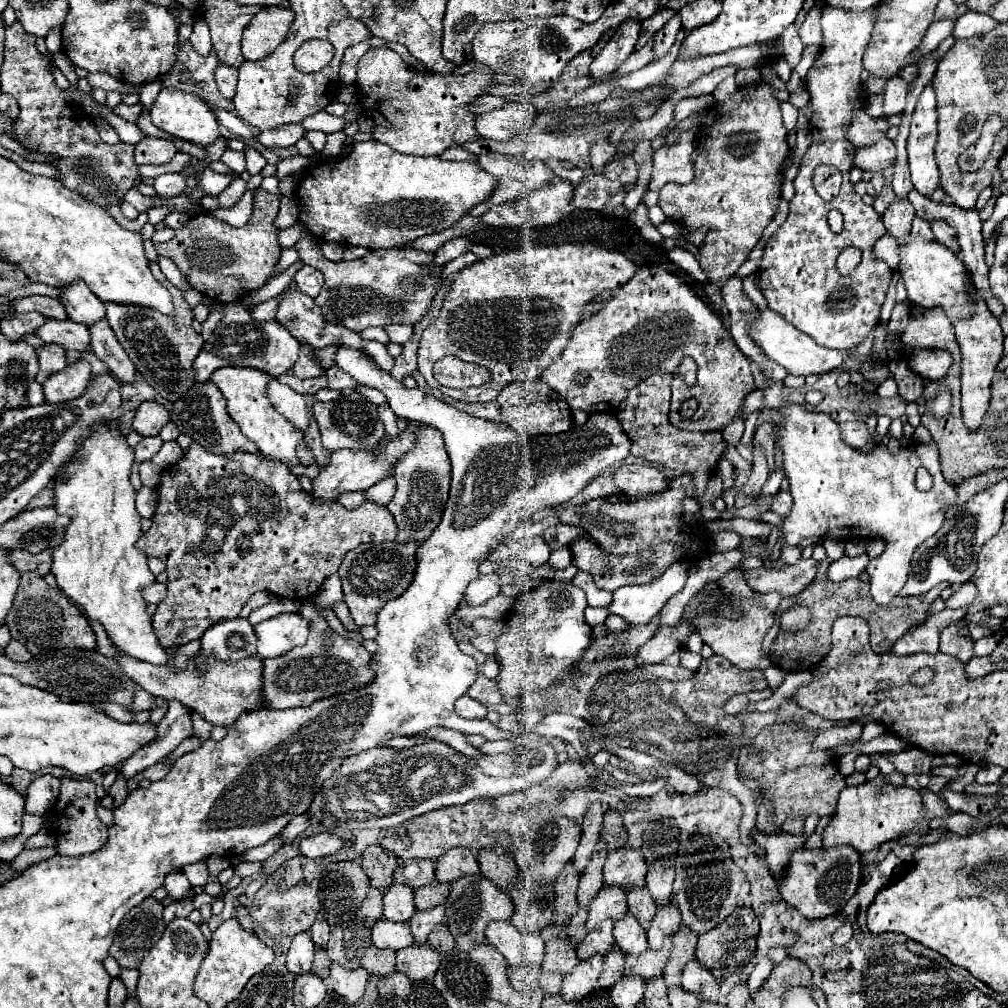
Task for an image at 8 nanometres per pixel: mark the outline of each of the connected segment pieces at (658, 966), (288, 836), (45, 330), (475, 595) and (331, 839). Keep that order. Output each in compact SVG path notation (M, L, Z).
M667 937L661 949L647 949L645 953L641 953L641 957L625 957L625 975L639 975L643 979L663 975L669 949L671 949L671 939Z
M305 813L305 815L297 815L297 817L293 817L291 821L289 821L289 825L279 833L281 837L283 837L283 841L285 843L291 843L297 835L301 835L307 827L311 825L311 821L309 821L309 815Z
M45 319L45 323L35 333L45 343L59 343L65 349L83 351L89 347L89 331L85 325L77 325L73 321L57 321L57 319Z
M495 573L479 575L465 589L465 605L477 607L477 605L483 605L485 601L489 601L495 595L499 595L499 577Z
M317 833L317 835L311 835L311 837L303 837L299 841L301 855L311 857L311 859L335 855L341 849L341 845L343 845L343 841L333 833Z

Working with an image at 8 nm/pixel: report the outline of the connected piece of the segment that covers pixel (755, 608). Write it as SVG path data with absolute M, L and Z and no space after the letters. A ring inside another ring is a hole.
M765 593L765 595L755 595L755 599L745 601L745 617L741 619L725 619L719 613L707 611L705 615L695 619L697 631L701 633L703 641L721 657L729 659L735 667L739 669L767 669L771 665L769 655L761 651L763 645L763 637L765 633L771 629L773 621L775 621L775 611L777 605L781 603L781 595L779 593Z

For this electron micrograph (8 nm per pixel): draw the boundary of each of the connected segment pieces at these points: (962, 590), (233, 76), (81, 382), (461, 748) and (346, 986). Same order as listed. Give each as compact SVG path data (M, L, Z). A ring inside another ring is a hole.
M967 581L967 583L963 583L953 595L951 595L951 599L945 603L949 609L959 609L959 607L967 607L973 599L975 599L975 595L977 595L977 589L975 589L975 585L971 583L971 581Z
M219 65L215 71L215 81L225 99L231 101L233 93L237 91L237 69L229 65Z
M79 359L77 363L67 365L63 371L57 371L45 379L43 383L45 403L61 403L79 397L85 391L91 377L93 373L87 361Z
M433 727L433 729L425 731L423 735L427 735L427 737L435 739L435 741L441 741L441 743L449 745L449 747L457 749L459 753L467 755L467 757L481 757L481 753L479 753L475 747L471 747L471 745L465 741L465 735L463 735L463 733L457 733L457 731L453 731L453 729Z
M339 963L331 965L331 989L345 997L347 1001L359 1001L363 997L365 991L365 983L367 983L369 973L365 973L365 969L357 967L357 969L345 969Z

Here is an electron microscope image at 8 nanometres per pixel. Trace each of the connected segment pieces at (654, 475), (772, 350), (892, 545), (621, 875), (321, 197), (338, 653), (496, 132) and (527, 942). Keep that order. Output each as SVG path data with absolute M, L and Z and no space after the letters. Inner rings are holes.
M621 465L613 481L627 497L649 497L667 489L665 473L651 465Z
M765 309L765 311L757 311L755 321L749 327L749 339L753 339L753 343L757 347L761 347L761 351L773 359L775 363L779 363L781 367L787 369L787 373L791 375L811 375L811 373L827 373L831 369L837 369L843 359L847 355L851 355L851 351L837 351L837 349L827 349L817 345L809 335L801 333L799 329L795 329L789 321L785 321L785 317L781 317L779 313Z
M783 403L779 409L781 423L775 431L775 445L783 451L783 471L791 485L793 495L793 509L783 519L783 541L787 545L799 545L801 539L809 537L837 537L837 539L849 539L849 537L881 537L885 541L883 555L869 560L866 571L869 573L871 583L871 597L877 605L889 605L893 597L901 591L901 587L907 581L907 575L911 571L911 555L913 551L931 535L939 531L939 527L945 521L945 511L953 507L957 495L953 485L949 485L939 467L939 451L937 445L931 441L927 445L915 443L901 447L899 453L891 453L887 445L879 443L875 445L871 455L863 455L859 449L849 447L843 443L839 425L825 413L807 411L803 405L797 403ZM919 467L925 467L933 475L933 489L927 493L917 491L915 487L915 471Z
M621 847L607 855L605 869L603 869L603 883L629 889L635 885L643 885L645 873L647 867L641 849Z
M379 141L353 143L349 157L327 161L307 169L297 187L299 223L321 241L335 241L339 245L361 245L365 249L401 247L417 237L443 231L451 227L473 205L489 199L497 179L467 161L443 161L441 157L417 157L393 151Z
M305 601L301 605L301 615L309 619L309 639L303 647L295 647L281 657L263 661L263 705L271 709L287 709L287 707L303 707L311 705L321 697L339 695L351 689L359 689L373 679L373 671L369 669L371 653L353 639L345 639L337 631L333 631L327 619L317 613L317 609Z
M507 103L489 113L477 115L475 129L481 137L493 141L507 141L515 133L529 129L537 111L531 103Z
M491 921L485 929L485 937L503 953L509 967L539 967L543 963L543 939L521 933L511 921Z

